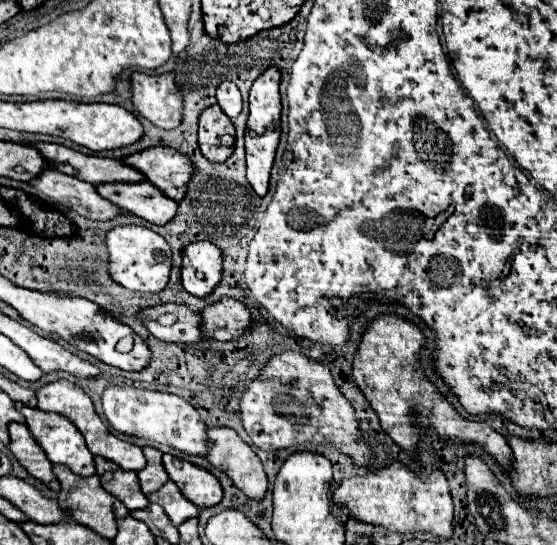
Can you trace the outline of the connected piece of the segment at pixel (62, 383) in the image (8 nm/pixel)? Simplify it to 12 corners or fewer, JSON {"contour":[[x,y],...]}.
{"contour":[[68,379],[36,391],[38,409],[80,429],[92,455],[144,469],[142,447],[102,423],[92,399]]}

